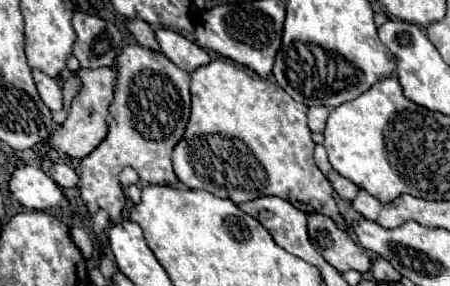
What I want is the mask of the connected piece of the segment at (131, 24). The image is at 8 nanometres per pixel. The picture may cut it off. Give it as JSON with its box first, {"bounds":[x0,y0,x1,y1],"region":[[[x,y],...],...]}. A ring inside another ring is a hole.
{"bounds":[127,19,159,51],"region":[[[129,19],[129,21],[127,21],[127,31],[137,39],[139,45],[149,47],[149,49],[153,49],[153,51],[159,51],[155,33],[151,31],[151,27],[149,27],[143,19]]]}

